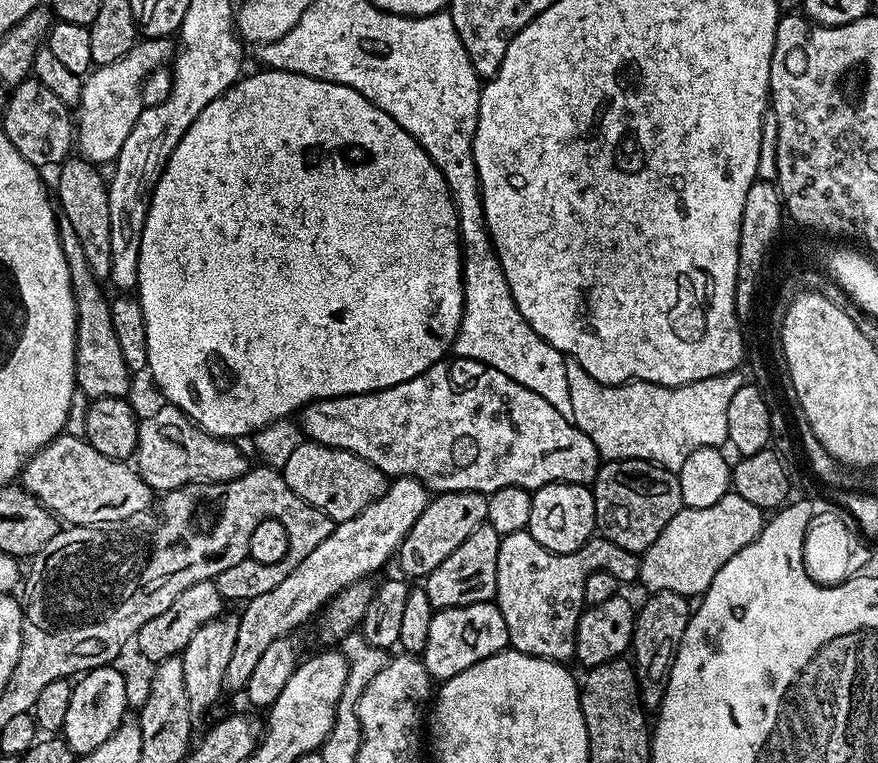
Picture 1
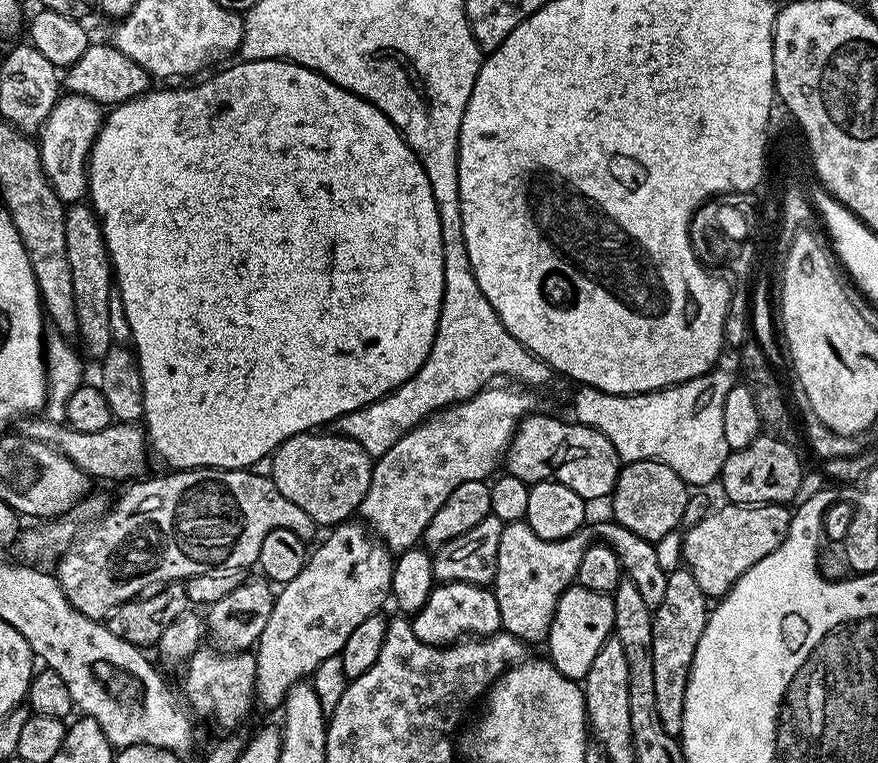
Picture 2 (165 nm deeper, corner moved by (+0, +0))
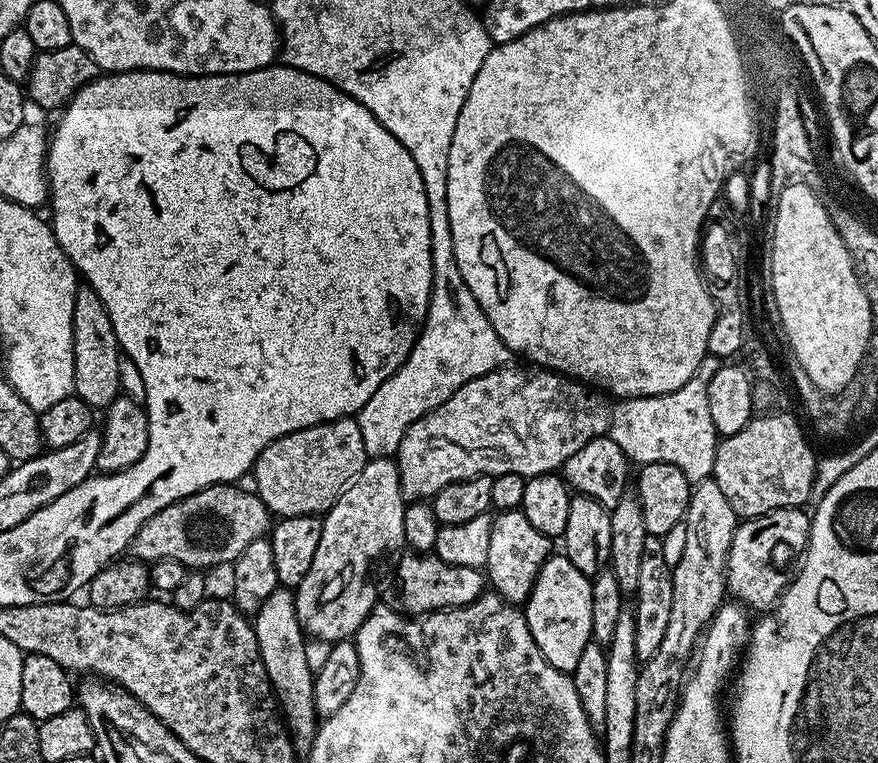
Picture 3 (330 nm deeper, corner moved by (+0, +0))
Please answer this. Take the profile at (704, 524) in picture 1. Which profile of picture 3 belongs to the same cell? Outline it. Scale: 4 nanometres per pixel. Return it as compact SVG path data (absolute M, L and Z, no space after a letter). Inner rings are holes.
M783 508L770 514L741 519L730 542L728 592L736 595L733 597L745 605L754 603L756 576L763 574L764 564L769 564L776 572L784 572L791 560L799 561L808 550L808 531L811 525L809 513L804 508Z

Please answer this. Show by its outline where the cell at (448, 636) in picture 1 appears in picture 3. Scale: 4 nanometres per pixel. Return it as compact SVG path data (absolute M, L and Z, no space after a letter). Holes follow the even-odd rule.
M407 554L396 568L396 584L400 589L386 600L387 607L413 618L445 608L461 608L472 604L486 591L486 576L479 568L450 566L434 554Z

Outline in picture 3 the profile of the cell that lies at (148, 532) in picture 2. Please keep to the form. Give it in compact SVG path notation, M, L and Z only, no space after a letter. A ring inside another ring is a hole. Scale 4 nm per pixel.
M235 483L215 484L209 488L198 490L186 498L158 510L158 514L154 514L154 518L150 518L140 527L130 545L131 555L135 559L145 562L160 560L163 556L168 559L160 560L151 565L151 585L155 589L157 587L164 592L162 594L171 594L182 582L187 569L209 570L208 568L216 568L219 564L231 565L240 557L242 550L246 550L246 546L250 546L250 542L261 539L269 531L270 513L267 506L260 501L260 497L256 495L255 491L243 492L242 489L236 487L240 486Z

